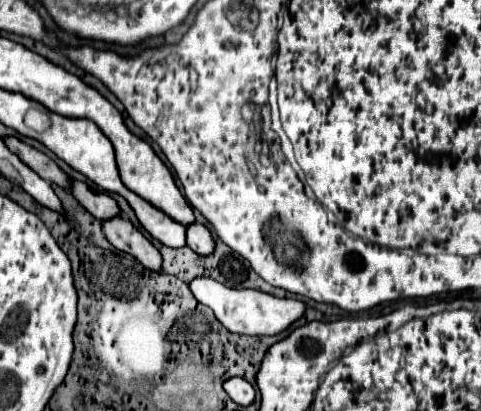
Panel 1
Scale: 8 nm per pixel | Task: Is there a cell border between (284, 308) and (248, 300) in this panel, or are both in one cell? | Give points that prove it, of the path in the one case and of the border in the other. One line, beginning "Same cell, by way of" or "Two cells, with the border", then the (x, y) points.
Same cell, by way of (264, 302)

